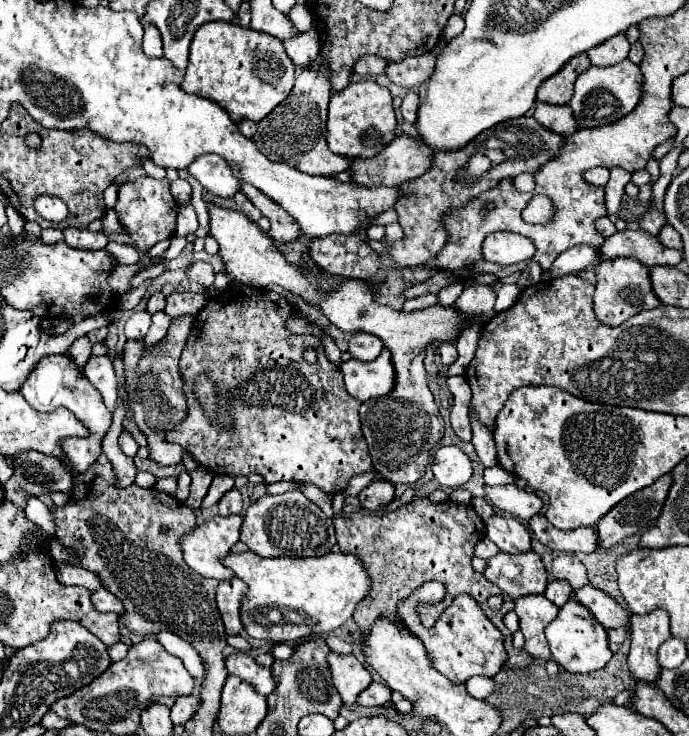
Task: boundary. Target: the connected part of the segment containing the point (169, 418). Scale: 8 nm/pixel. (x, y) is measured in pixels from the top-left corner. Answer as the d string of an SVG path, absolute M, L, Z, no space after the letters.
M194 315L174 317L170 329L162 341L156 345L148 345L142 339L130 339L124 345L124 367L126 367L126 391L130 409L134 413L136 425L146 431L150 457L160 465L174 465L182 461L182 447L170 445L164 441L166 433L172 431L176 423L186 417L186 395L184 395L184 379L178 367L180 353L186 347L186 341L192 331Z

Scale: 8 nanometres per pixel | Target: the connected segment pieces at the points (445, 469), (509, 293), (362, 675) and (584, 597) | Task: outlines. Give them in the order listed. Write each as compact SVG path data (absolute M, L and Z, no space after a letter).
M446 445L436 451L432 471L434 471L436 481L444 489L456 489L456 487L462 487L470 479L472 465L470 465L468 455L460 447Z
M498 281L494 285L494 293L496 293L496 313L500 313L502 309L510 309L518 295L520 295L520 287L518 285L506 285L502 281Z
M328 655L328 663L332 669L332 681L336 691L342 697L342 703L346 707L356 705L358 695L372 683L370 673L366 667L354 657L354 655Z
M584 585L582 589L576 589L572 595L578 603L582 603L598 623L602 623L606 629L610 627L622 627L628 623L628 613L614 601L608 599L606 593Z

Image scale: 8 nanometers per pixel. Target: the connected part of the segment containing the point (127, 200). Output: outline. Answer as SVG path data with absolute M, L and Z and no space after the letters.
M142 177L132 183L120 185L118 201L114 207L118 221L122 229L128 233L128 237L134 241L138 251L150 251L156 243L168 239L174 235L176 229L176 215L178 215L178 203L170 195L170 181L168 179L152 179Z

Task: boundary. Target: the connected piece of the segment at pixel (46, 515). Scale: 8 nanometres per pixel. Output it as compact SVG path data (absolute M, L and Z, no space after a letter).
M38 497L26 499L26 515L30 517L30 521L40 523L42 529L52 533L52 509L48 509Z

